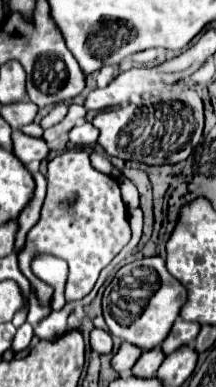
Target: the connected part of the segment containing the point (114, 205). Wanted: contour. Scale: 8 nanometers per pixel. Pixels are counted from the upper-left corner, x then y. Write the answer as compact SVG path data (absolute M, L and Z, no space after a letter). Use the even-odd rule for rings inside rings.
M87 149L67 151L49 161L47 197L41 209L39 223L31 227L31 231L27 233L27 243L17 255L19 267L33 285L33 289L37 291L41 303L49 305L53 287L35 277L35 273L31 271L31 261L37 255L53 255L67 261L69 277L65 283L65 299L77 301L83 299L93 289L101 269L111 263L111 259L127 245L129 239L131 239L131 227L127 221L127 207L121 199L117 179L97 171L89 161ZM69 193L77 193L79 199L73 207L63 209L59 201L65 199Z

